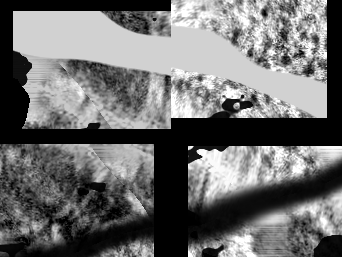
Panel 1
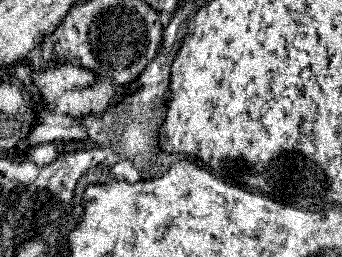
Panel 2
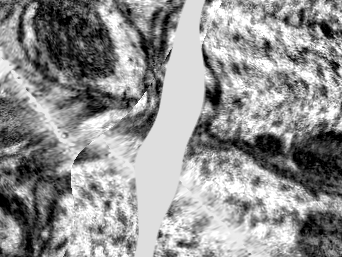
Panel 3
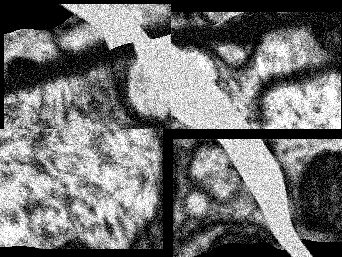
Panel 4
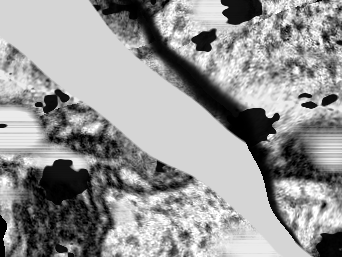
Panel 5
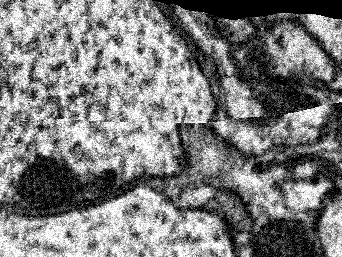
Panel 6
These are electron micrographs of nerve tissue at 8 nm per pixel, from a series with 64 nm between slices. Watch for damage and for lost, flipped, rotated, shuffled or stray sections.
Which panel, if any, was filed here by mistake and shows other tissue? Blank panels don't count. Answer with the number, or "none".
4

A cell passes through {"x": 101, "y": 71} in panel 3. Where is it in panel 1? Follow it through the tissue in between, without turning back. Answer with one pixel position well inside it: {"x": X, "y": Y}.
{"x": 119, "y": 80}

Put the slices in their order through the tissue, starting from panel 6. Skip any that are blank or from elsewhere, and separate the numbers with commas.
6, 2, 5, 1, 3

